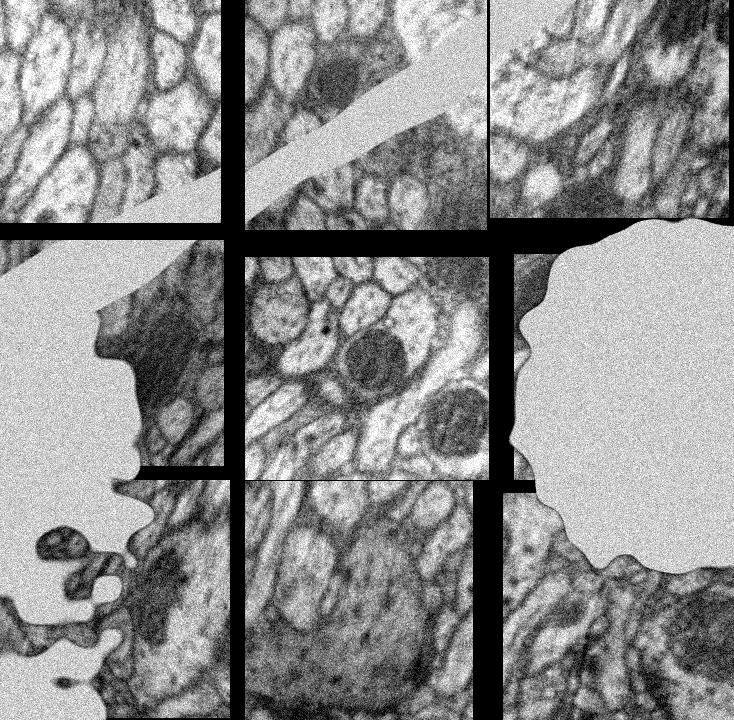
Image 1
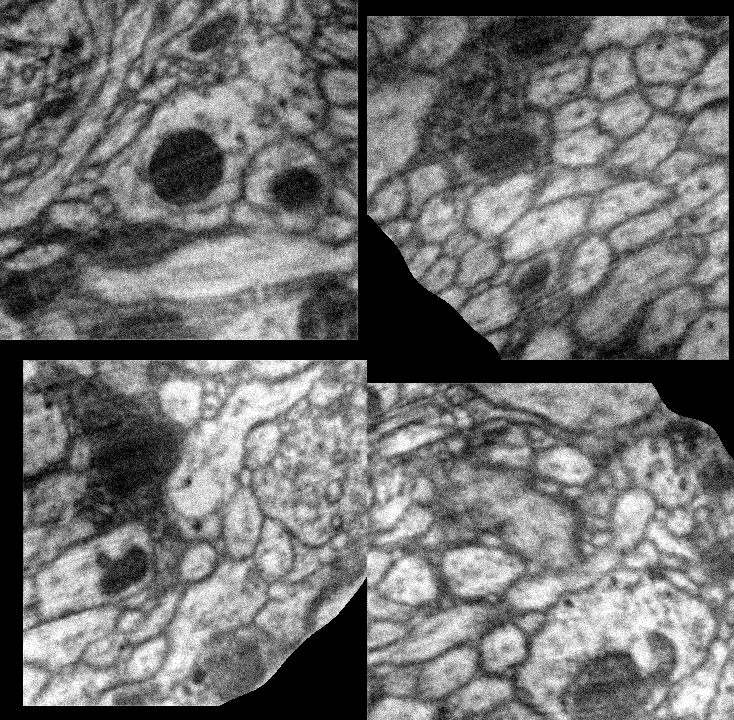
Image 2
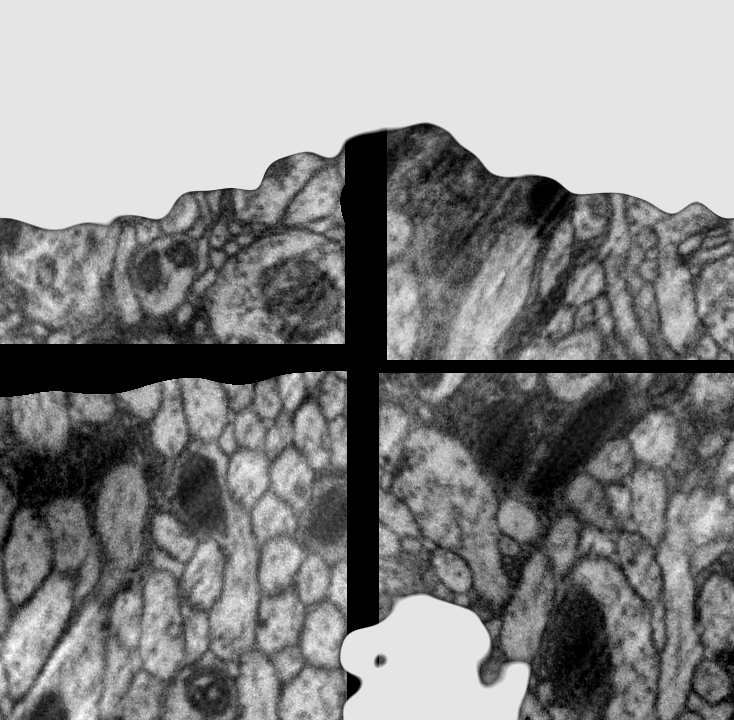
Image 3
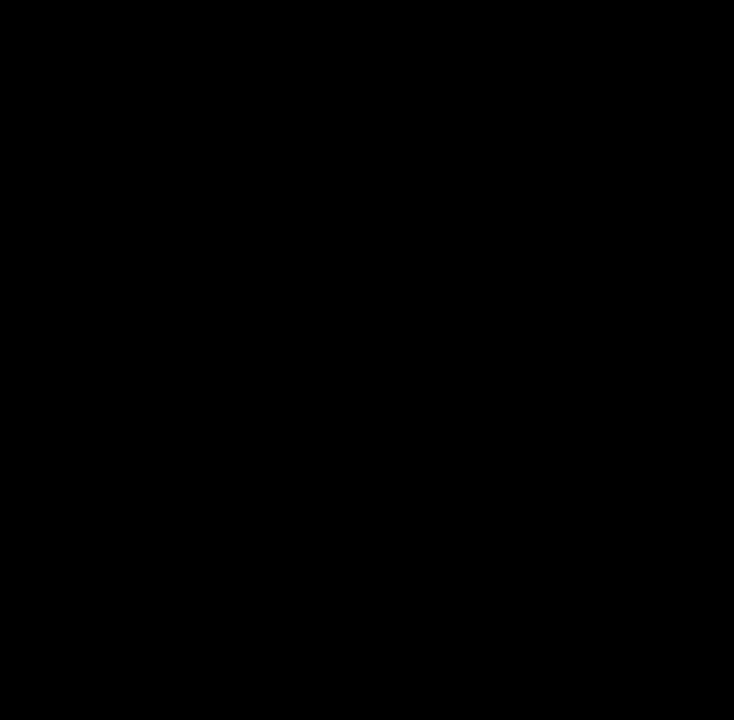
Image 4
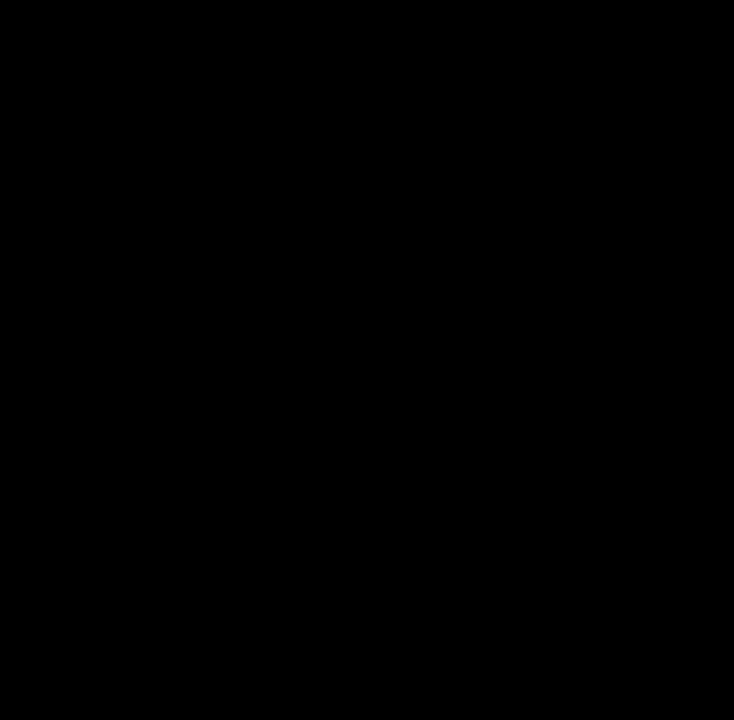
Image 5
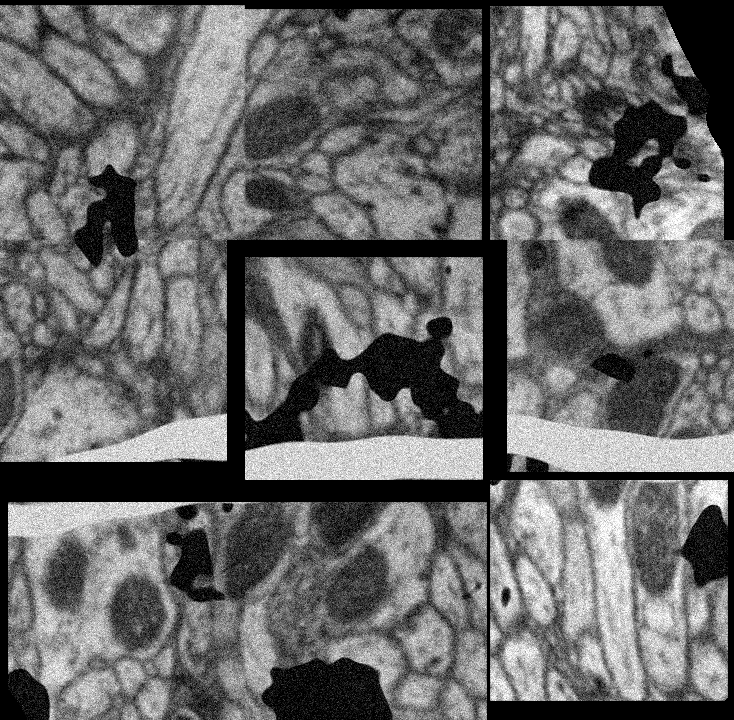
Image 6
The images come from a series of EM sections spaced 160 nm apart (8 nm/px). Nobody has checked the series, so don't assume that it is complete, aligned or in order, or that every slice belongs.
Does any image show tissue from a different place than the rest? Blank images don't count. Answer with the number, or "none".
none

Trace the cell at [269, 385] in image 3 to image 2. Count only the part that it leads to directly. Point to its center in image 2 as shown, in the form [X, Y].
[439, 274]

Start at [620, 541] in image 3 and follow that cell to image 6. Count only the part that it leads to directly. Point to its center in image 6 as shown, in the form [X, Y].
[341, 215]

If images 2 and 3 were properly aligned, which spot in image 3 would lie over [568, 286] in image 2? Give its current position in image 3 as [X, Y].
[166, 508]

